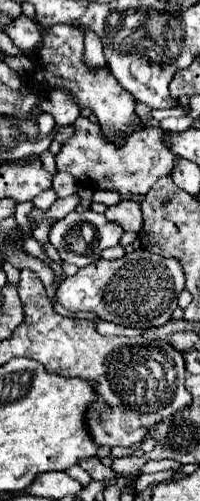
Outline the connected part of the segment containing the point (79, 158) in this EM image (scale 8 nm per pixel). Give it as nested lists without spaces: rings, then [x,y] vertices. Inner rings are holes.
[[[78,117],[74,121],[74,135],[56,155],[56,169],[74,175],[82,187],[92,191],[102,189],[118,191],[120,195],[146,195],[148,189],[152,189],[160,177],[168,175],[178,161],[178,157],[160,141],[162,133],[164,129],[160,127],[142,127],[140,131],[132,133],[124,147],[114,147],[102,139],[98,125]]]

